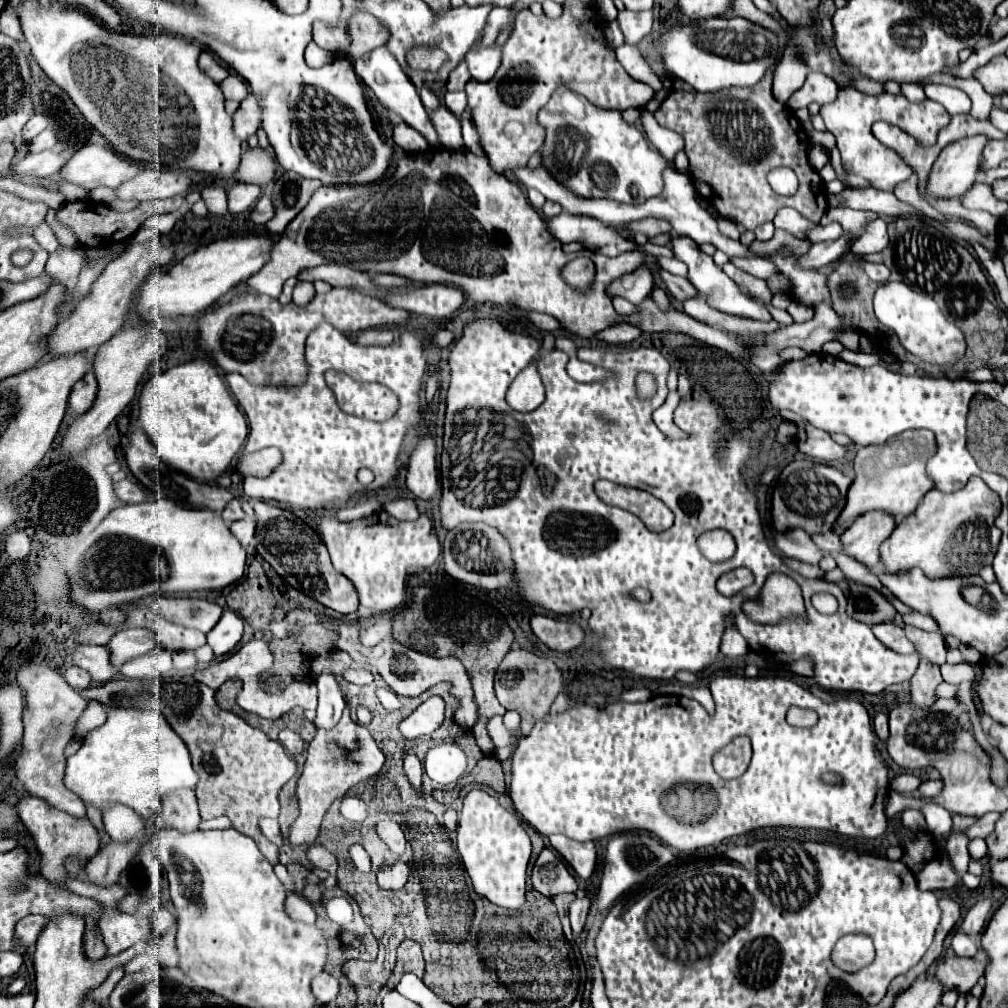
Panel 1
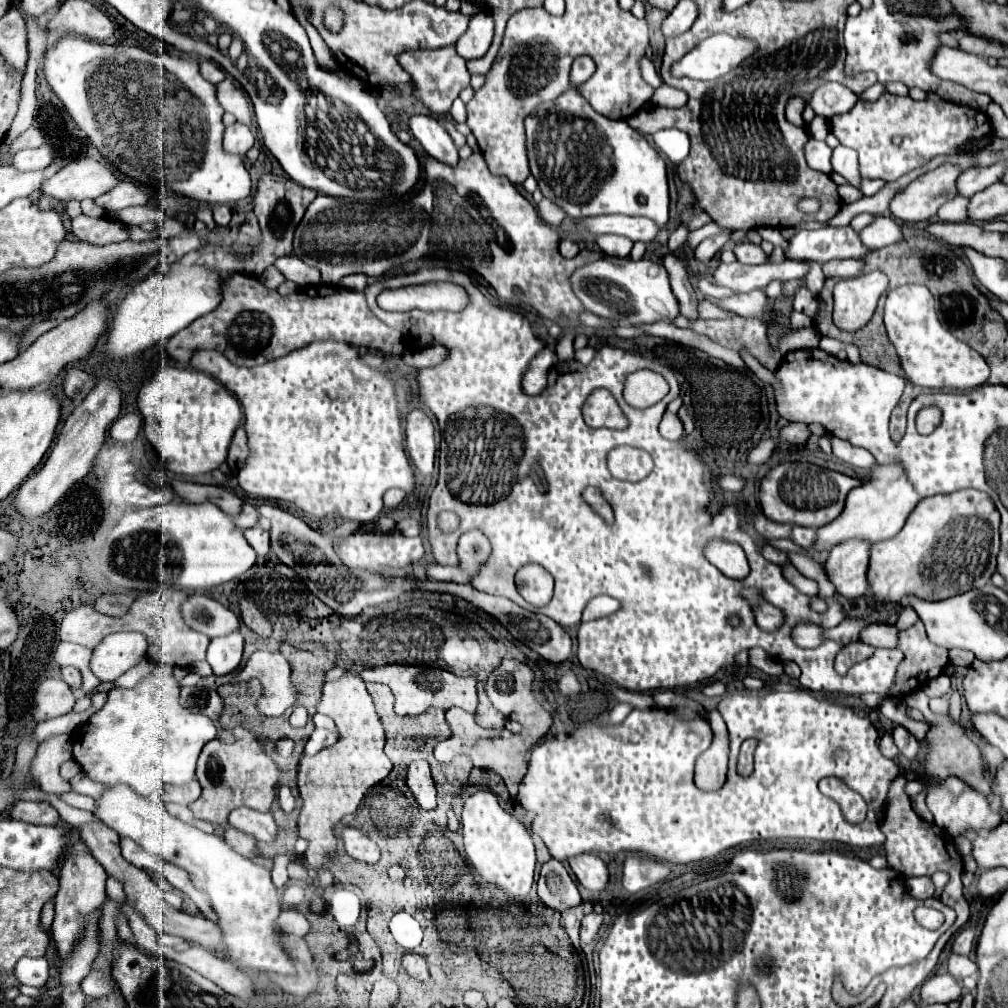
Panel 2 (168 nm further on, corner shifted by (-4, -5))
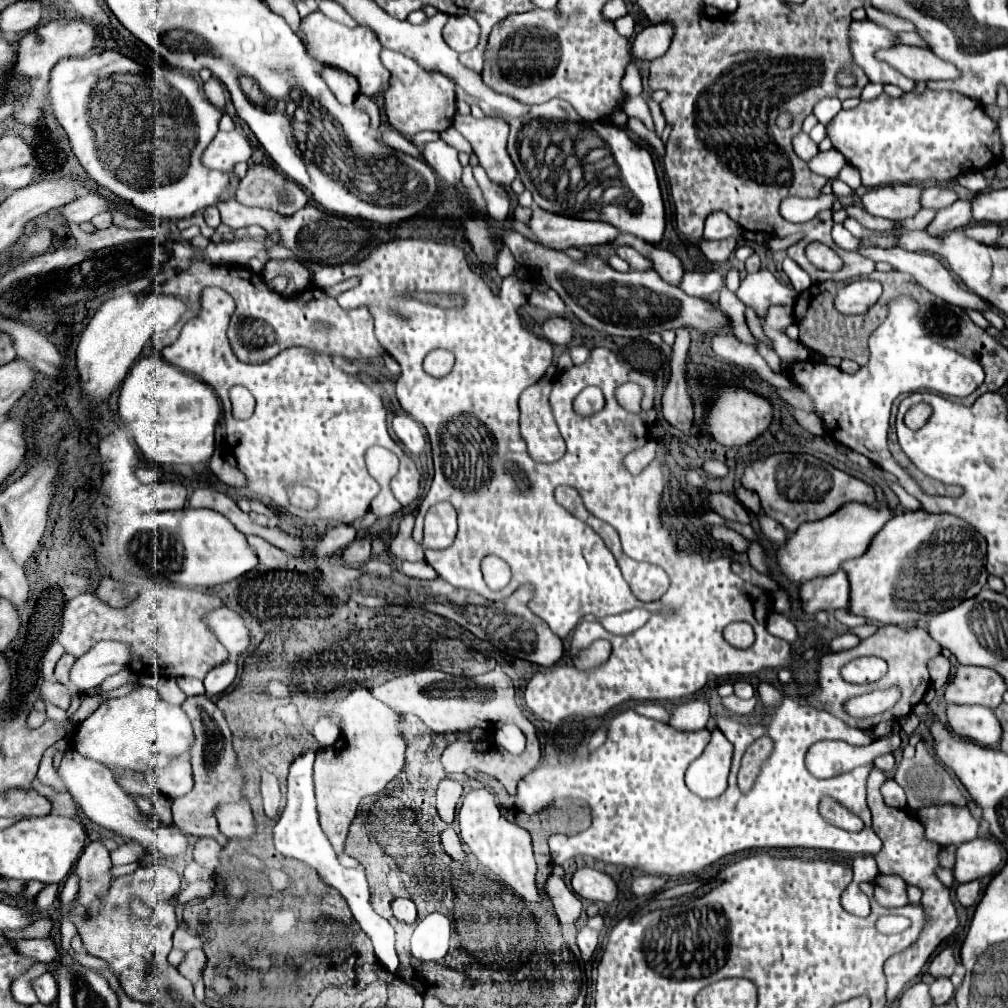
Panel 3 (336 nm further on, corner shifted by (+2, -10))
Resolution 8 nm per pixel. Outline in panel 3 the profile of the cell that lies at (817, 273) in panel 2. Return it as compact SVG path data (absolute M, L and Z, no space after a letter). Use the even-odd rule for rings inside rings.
M791 258L783 260L783 272L789 276L789 280L791 280L791 284L793 284L793 288L797 292L803 292L803 290L807 290L811 286L809 274L805 270L801 270Z

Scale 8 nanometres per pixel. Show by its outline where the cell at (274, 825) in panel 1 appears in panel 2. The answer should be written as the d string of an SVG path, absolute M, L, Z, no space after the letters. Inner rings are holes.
M239 807L229 815L229 823L239 831L255 835L263 843L273 843L277 837L277 823L271 813L259 813L247 807Z

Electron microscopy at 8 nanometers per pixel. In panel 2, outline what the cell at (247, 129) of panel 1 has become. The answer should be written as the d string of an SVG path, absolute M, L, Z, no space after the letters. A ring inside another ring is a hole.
M235 123L225 129L225 137L223 137L225 151L243 157L253 147L253 143L255 143L255 137L247 125Z

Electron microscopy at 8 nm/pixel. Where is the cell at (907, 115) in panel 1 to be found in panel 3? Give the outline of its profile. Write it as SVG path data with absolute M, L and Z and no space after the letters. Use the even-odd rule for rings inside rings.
M925 88L923 94L903 94L901 98L891 98L881 94L873 102L861 102L853 110L841 110L829 124L827 124L829 138L833 146L847 158L847 162L861 172L863 186L889 186L889 184L919 184L927 180L949 182L955 180L959 174L967 170L983 170L991 164L1001 162L1003 146L997 122L975 104L967 96L951 90L929 90Z

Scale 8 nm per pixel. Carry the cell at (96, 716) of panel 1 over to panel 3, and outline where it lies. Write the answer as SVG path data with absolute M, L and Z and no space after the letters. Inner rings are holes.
M105 694L85 696L83 702L81 702L81 706L79 706L79 710L73 714L73 720L75 720L75 722L83 722L85 718L89 718L89 716L97 710L97 706L99 706L103 700L105 700Z

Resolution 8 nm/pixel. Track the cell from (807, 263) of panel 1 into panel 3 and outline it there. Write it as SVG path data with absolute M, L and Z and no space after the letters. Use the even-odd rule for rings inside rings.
M685 272L677 288L687 292L689 296L711 298L717 296L723 288L723 276L719 272Z

